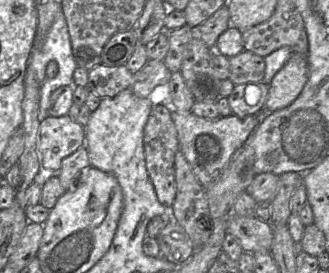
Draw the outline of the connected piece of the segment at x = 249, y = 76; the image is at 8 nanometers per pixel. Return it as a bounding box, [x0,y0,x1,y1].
[229,51,265,85]

